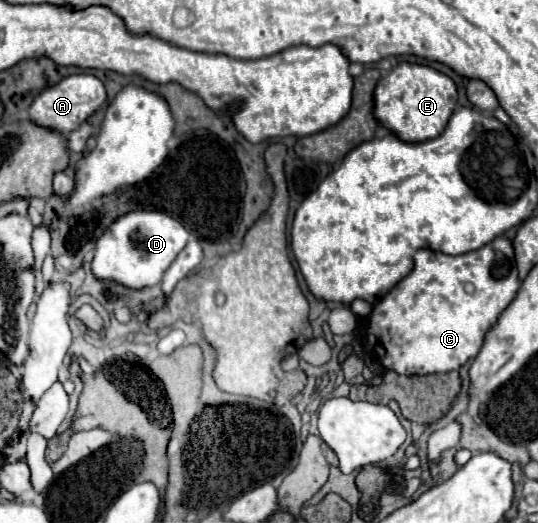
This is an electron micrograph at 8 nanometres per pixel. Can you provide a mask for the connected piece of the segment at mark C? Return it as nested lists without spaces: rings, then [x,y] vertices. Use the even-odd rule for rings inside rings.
[[[503,236],[459,256],[417,250],[413,270],[369,314],[369,350],[387,370],[403,376],[457,372],[479,354],[483,336],[519,290],[511,242]]]

